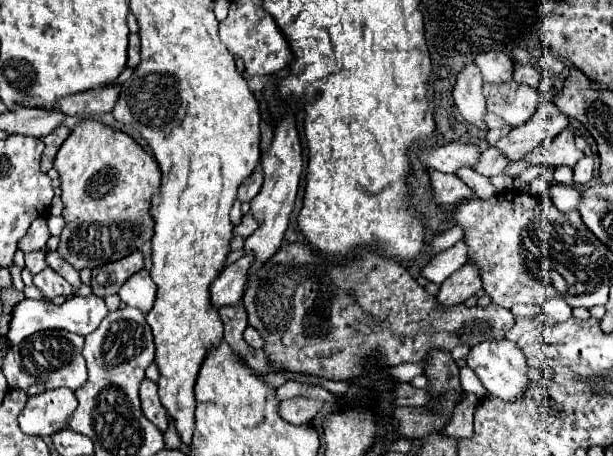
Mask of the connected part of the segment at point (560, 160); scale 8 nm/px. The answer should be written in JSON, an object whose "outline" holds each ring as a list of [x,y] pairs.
{"outline":[[[563,130],[559,136],[553,140],[543,142],[541,146],[535,146],[529,154],[525,154],[527,164],[543,164],[547,168],[555,166],[575,166],[575,162],[583,158],[583,152],[575,148],[575,136],[569,130]]]}

